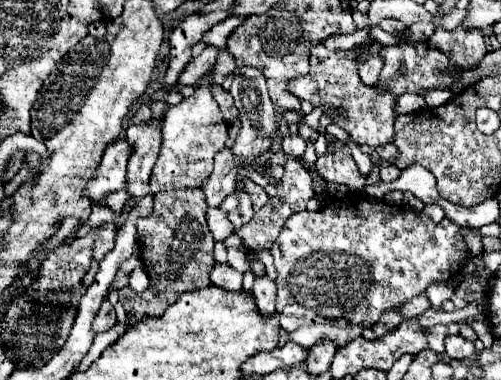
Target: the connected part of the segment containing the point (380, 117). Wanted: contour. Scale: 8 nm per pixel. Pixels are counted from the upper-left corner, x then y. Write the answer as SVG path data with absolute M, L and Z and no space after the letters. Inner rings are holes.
M324 45L312 47L310 55L310 71L304 77L292 79L288 83L288 91L302 101L310 101L312 107L324 105L326 113L334 117L334 121L350 133L350 137L358 145L380 147L392 143L394 139L394 119L396 119L396 95L392 91L382 91L378 87L366 87L358 77L356 53L352 51L328 51ZM328 107L342 107L346 119L338 119Z

